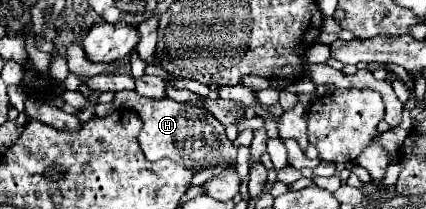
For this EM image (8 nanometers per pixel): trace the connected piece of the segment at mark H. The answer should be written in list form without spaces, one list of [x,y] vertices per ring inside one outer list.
[[[120,91],[114,97],[114,105],[116,107],[126,107],[126,109],[138,109],[140,119],[144,121],[144,129],[138,137],[140,147],[144,151],[144,155],[150,161],[158,161],[158,159],[172,159],[188,169],[204,171],[204,169],[212,169],[212,167],[228,167],[236,163],[236,149],[232,145],[232,141],[226,137],[224,133],[224,125],[212,117],[210,113],[190,107],[186,103],[178,103],[172,99],[146,99],[140,97],[136,91]]]

